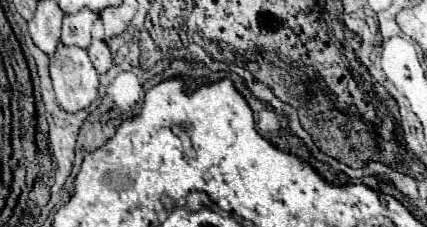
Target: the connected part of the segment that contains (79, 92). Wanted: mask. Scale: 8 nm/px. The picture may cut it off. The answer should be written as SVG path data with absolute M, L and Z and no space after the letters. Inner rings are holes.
M59 41L49 61L49 71L59 105L75 113L97 99L99 73L95 71L85 49Z

